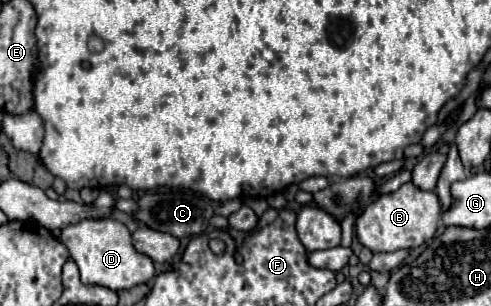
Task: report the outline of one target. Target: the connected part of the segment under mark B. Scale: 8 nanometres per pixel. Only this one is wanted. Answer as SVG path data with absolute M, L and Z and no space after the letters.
M413 183L401 185L395 193L381 195L375 203L371 203L361 217L357 217L355 231L357 239L363 247L373 253L393 253L399 249L411 249L423 245L437 231L437 221L441 215L439 199L433 191L421 191L413 187Z

